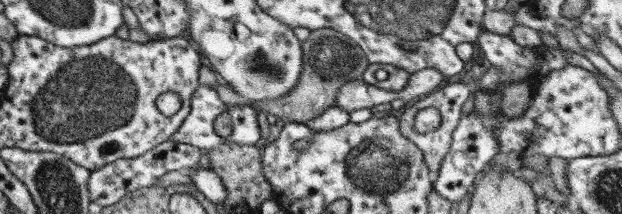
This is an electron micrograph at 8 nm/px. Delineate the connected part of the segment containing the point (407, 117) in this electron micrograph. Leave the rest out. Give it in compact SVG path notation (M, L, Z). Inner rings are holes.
M443 84L439 90L431 92L429 96L419 98L419 100L411 102L409 106L405 106L405 112L399 116L399 130L401 130L401 134L403 134L403 136L409 136L411 142L423 152L425 166L431 170L431 174L435 174L435 172L439 170L441 160L443 160L445 154L449 152L451 138L453 138L451 134L453 134L453 130L457 128L457 124L459 124L459 120L461 120L461 112L459 112L459 110L461 110L461 104L463 104L469 96L471 96L471 92L469 92L463 84L449 84L449 86ZM425 108L435 108L437 114L439 114L441 124L439 124L437 128L429 130L429 132L417 132L417 130L415 130L415 116L417 116L417 112L421 112L421 110L425 110Z

